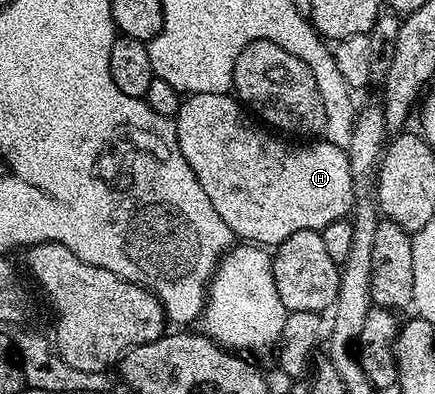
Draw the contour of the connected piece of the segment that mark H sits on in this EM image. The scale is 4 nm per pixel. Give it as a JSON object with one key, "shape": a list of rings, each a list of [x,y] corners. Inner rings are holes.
{"shape":[[[231,93],[190,94],[183,101],[180,111],[174,114],[178,148],[182,148],[186,164],[190,164],[194,176],[198,176],[202,192],[210,196],[210,204],[214,204],[218,216],[226,220],[237,239],[272,248],[294,236],[294,232],[322,231],[327,225],[347,219],[353,213],[356,197],[345,147],[335,146],[326,140],[312,140],[304,144],[308,146],[291,146],[283,142],[288,140],[253,121],[245,107]]]}

